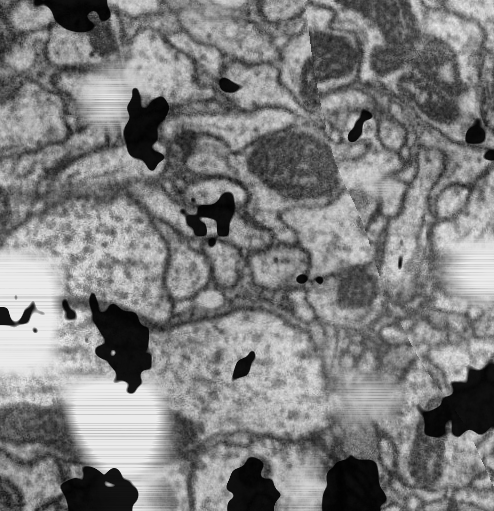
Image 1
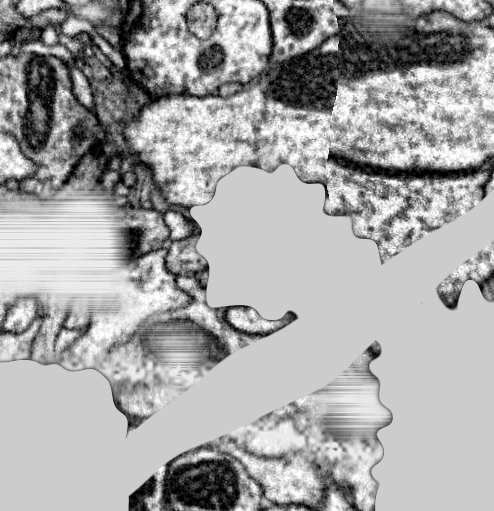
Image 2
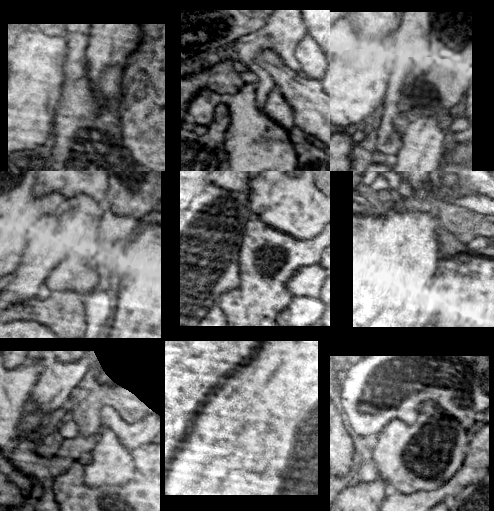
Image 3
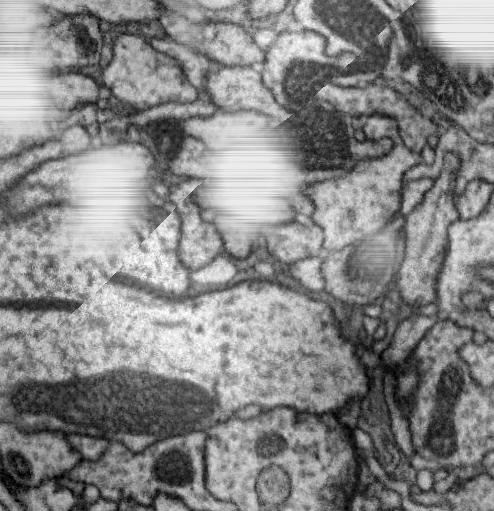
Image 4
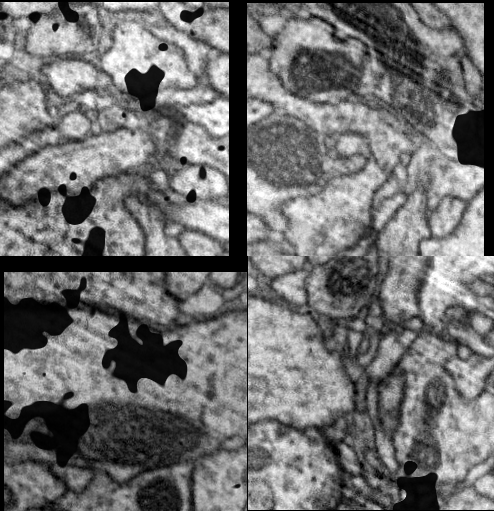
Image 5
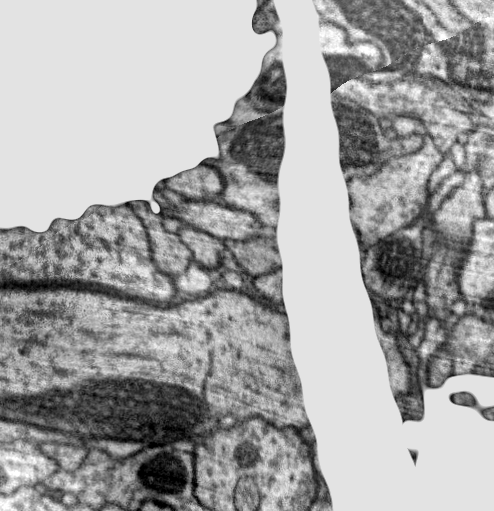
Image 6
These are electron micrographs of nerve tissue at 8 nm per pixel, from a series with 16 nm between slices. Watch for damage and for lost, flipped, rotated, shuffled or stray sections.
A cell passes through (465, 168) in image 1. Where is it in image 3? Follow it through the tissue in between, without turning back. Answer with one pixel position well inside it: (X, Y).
(285, 29)

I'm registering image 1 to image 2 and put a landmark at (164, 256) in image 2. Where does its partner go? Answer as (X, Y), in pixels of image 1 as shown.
(311, 269)

